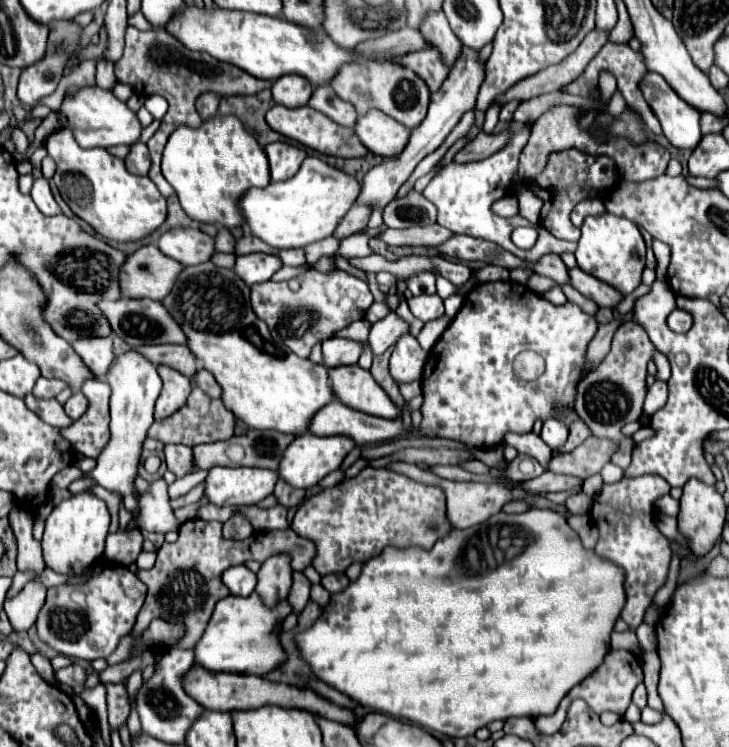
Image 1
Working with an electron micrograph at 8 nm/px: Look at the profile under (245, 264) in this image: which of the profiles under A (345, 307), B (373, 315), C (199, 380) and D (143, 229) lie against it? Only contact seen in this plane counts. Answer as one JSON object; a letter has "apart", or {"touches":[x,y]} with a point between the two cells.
{"A":{"touches":[260,282]},"B":"apart","C":"apart","D":"apart"}

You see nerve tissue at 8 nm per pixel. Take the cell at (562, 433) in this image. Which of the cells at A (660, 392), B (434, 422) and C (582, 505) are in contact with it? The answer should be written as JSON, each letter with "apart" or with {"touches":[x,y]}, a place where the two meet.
{"A":"apart","B":{"touches":[551,418]},"C":"apart"}

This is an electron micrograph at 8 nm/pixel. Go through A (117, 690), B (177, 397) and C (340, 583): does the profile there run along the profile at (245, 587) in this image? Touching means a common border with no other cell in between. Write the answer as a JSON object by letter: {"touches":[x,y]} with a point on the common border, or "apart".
{"A":"apart","B":"apart","C":"apart"}

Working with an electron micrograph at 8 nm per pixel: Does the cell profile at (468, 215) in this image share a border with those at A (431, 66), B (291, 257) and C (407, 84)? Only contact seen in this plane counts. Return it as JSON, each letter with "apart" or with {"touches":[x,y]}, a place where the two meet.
{"A":"apart","B":"apart","C":"apart"}

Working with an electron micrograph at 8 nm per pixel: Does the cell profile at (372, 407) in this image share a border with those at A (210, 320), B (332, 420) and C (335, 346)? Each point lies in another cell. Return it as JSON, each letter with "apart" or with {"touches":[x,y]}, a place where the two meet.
{"A":{"touches":[329,383]},"B":{"touches":[363,411]},"C":{"touches":[342,365]}}

